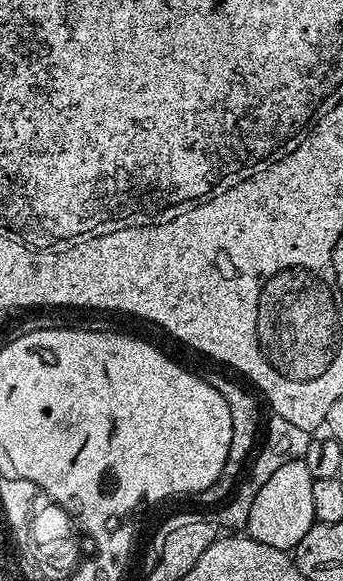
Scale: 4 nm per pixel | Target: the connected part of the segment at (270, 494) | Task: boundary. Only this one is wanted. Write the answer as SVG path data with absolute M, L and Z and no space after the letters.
M303 460L286 463L286 467L278 467L270 480L262 486L262 491L254 495L254 507L250 507L247 536L258 543L266 543L266 547L274 547L285 551L295 550L297 543L310 531L316 521L314 515L313 477Z

